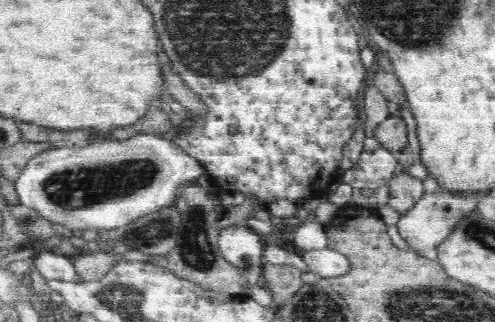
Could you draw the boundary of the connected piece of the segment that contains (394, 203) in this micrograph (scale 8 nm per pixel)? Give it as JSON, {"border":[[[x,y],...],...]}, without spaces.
{"border":[[[404,171],[393,175],[387,185],[389,188],[388,205],[401,215],[409,212],[415,206],[415,202],[428,190],[428,184]]]}

